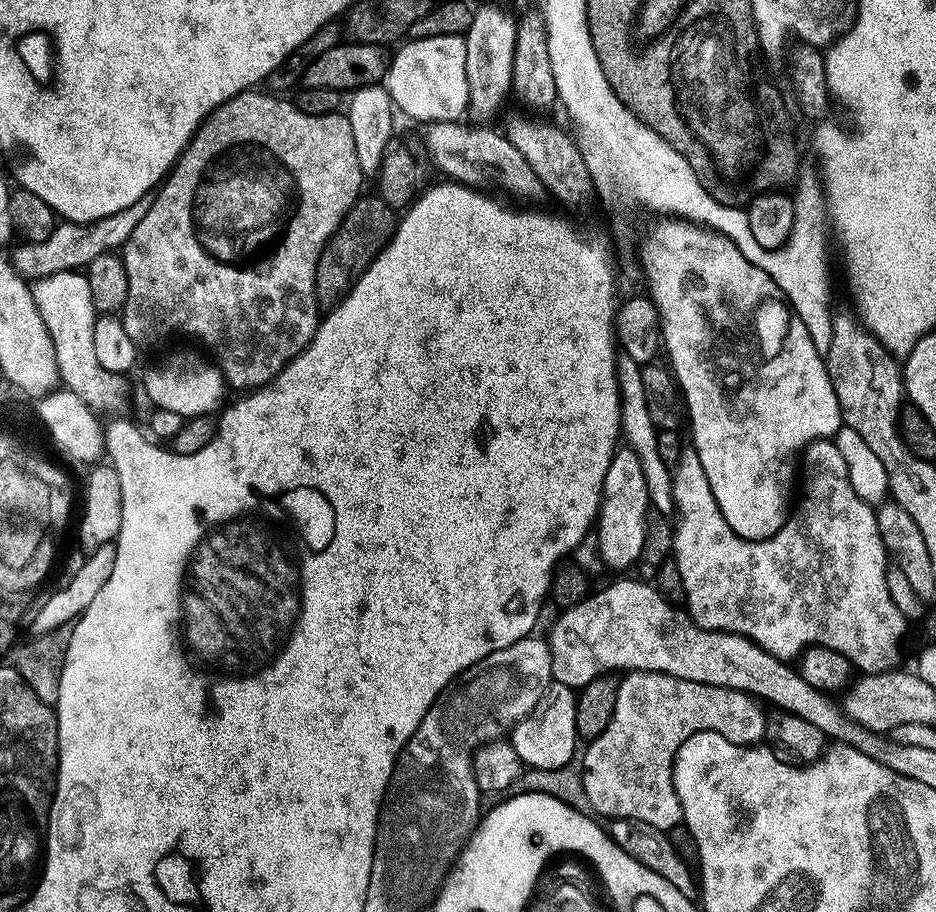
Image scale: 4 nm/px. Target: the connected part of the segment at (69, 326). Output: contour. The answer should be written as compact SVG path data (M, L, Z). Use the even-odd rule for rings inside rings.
M79 271L54 274L35 281L31 289L44 324L52 335L52 345L56 347L56 365L63 387L78 394L78 398L97 414L122 411L128 404L128 384L124 381L127 379L121 373L102 370L94 354L94 326L98 313L87 275Z

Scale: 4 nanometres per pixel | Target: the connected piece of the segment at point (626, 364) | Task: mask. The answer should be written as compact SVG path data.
M621 353L616 360L616 377L618 378L620 392L620 429L625 445L636 453L642 463L642 472L646 479L648 501L651 507L659 514L668 516L673 513L672 472L664 466L658 455L657 438L658 429L654 426L647 413L646 394L643 393L641 365L634 362L630 356Z

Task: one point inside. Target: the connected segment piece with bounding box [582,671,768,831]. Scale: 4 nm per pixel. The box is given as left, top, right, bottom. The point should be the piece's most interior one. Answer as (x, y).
(627, 772)

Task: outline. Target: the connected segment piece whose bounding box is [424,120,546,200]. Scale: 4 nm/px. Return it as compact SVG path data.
M438 122L429 123L424 132L424 148L428 156L445 172L445 177L469 186L484 186L484 183L501 184L512 196L520 200L536 200L545 195L546 189L538 174L522 158L522 153L514 147L503 131L494 132L490 126L473 126L471 123Z

